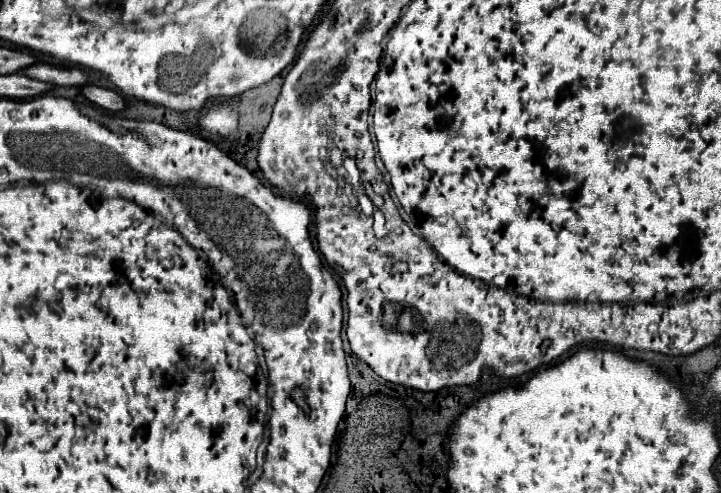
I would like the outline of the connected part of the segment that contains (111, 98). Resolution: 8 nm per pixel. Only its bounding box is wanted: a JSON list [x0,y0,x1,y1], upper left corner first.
[82,84,128,112]

